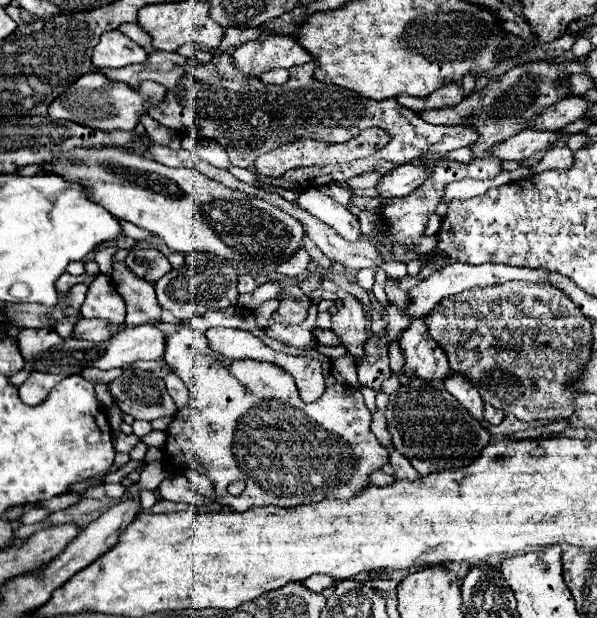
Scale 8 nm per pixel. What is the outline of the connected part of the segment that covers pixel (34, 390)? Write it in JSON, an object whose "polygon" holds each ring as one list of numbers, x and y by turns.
{"polygon":[[34,372,30,374,30,378,18,388,20,398,24,404,28,406,36,406,42,404,48,396,48,392,54,388,54,384,58,384,58,380,62,380,64,376,54,376,48,372]]}

